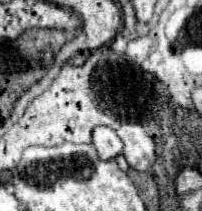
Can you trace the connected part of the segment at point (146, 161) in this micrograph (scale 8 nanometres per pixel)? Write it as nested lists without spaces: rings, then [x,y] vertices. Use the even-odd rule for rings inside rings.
[[[123,123],[117,129],[123,139],[123,155],[131,169],[149,171],[155,163],[155,143],[139,123]]]

